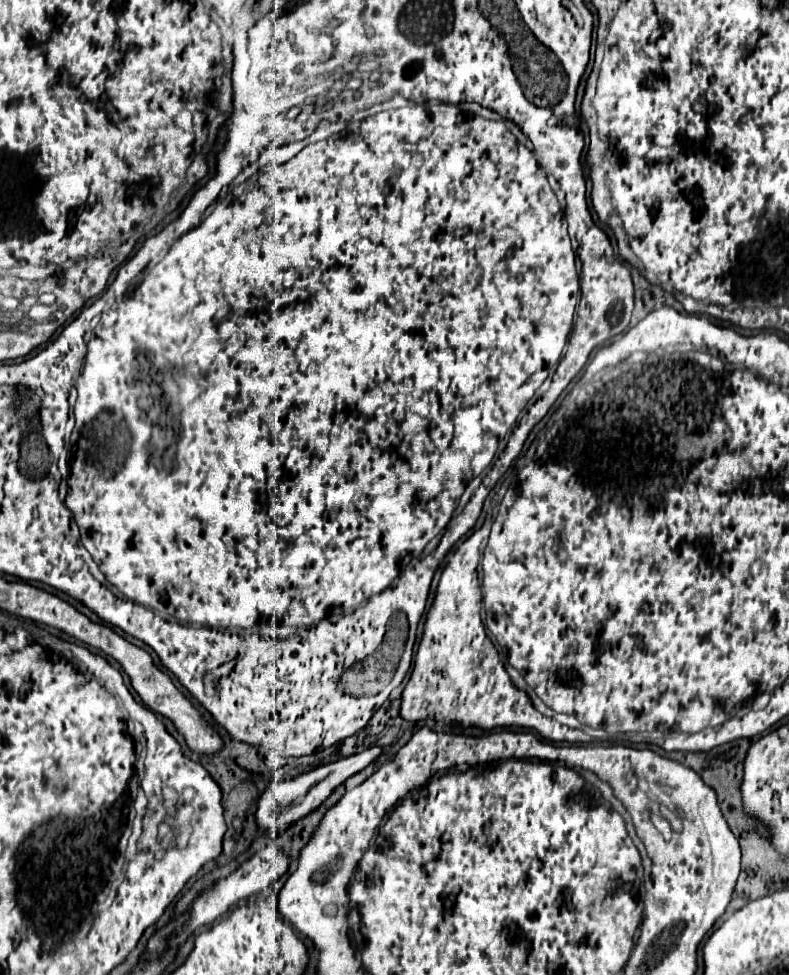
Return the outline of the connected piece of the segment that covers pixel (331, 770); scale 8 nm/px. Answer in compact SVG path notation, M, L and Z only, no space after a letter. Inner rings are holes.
M371 746L359 754L353 754L353 756L347 756L347 758L341 758L337 762L331 762L331 764L323 764L307 774L301 774L299 778L295 780L285 780L285 782L279 782L279 784L271 784L263 796L259 798L259 808L257 808L257 824L259 828L265 828L267 832L279 832L279 830L285 830L287 826L291 826L293 822L297 822L299 818L307 816L311 810L315 810L331 792L333 788L337 788L341 782L345 782L349 776L357 774L359 770L363 770L367 764L371 764L377 756L381 756L383 748L379 746Z

